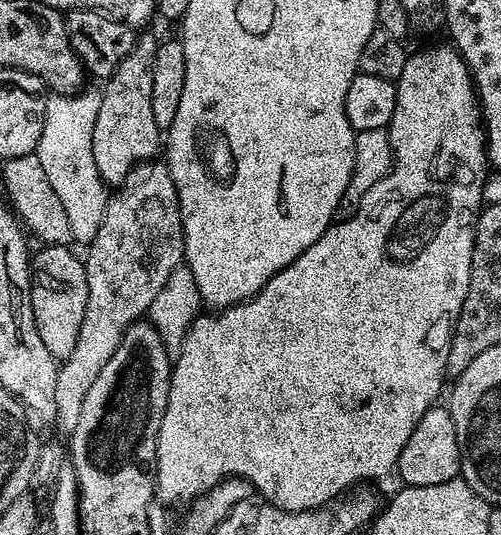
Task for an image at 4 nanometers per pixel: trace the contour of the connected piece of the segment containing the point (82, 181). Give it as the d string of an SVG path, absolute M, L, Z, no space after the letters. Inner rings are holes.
M83 88L77 94L51 93L46 99L44 132L40 132L36 151L49 184L64 204L71 236L78 244L89 244L94 239L106 215L108 187L96 172L96 160L92 160L92 128L96 128L101 103L97 89Z

